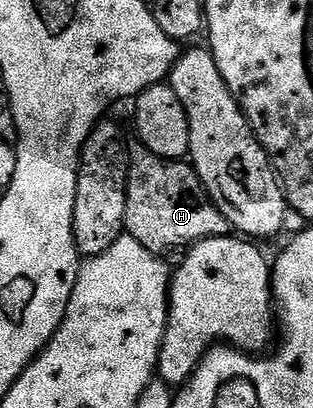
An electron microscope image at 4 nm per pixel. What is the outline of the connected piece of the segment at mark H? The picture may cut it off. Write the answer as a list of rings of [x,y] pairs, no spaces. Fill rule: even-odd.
[[[140,143],[131,144],[129,150],[130,170],[126,180],[125,232],[132,239],[136,239],[136,243],[144,243],[144,247],[148,247],[148,251],[153,253],[167,255],[166,253],[172,252],[173,249],[185,250],[196,241],[231,236],[232,227],[228,223],[228,219],[208,195],[204,183],[200,183],[193,165],[185,160],[165,161],[152,151],[148,151]]]

